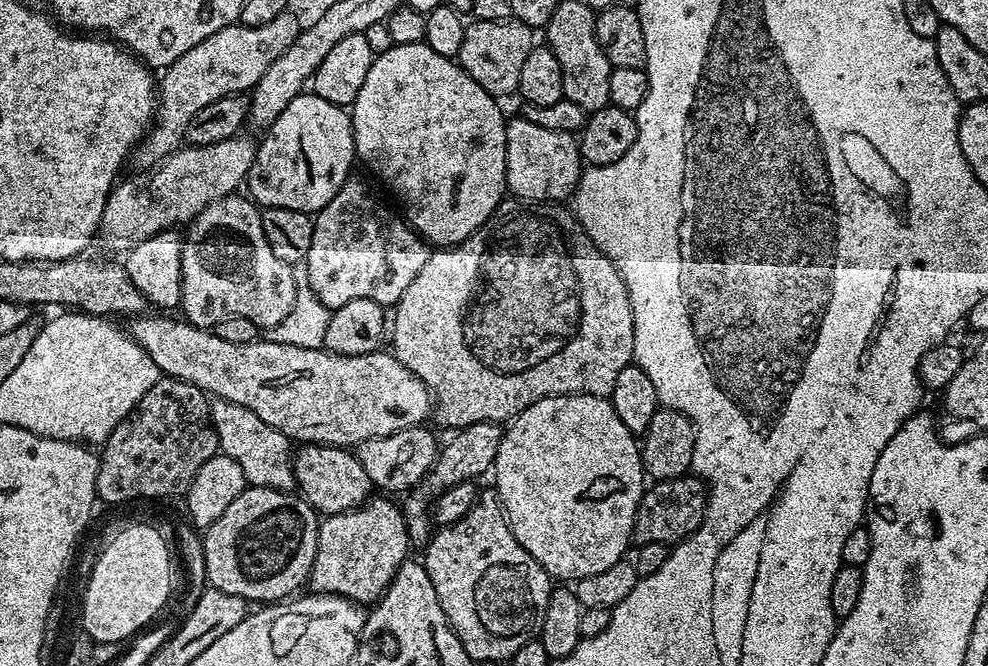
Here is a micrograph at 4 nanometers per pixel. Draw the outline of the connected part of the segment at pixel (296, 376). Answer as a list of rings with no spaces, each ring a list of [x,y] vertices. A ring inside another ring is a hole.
[[[141,314],[131,321],[130,334],[138,342],[138,346],[142,346],[142,350],[146,350],[146,354],[150,354],[150,358],[154,358],[154,366],[158,366],[158,370],[164,376],[173,376],[176,380],[185,380],[194,386],[198,386],[209,397],[218,400],[229,400],[230,402],[238,402],[238,406],[246,406],[246,410],[254,410],[254,414],[258,414],[258,418],[262,418],[262,422],[266,422],[266,426],[274,426],[281,434],[287,436],[289,441],[297,442],[301,445],[305,444],[328,444],[331,448],[351,449],[358,446],[362,442],[366,442],[370,438],[378,438],[379,436],[389,436],[398,430],[406,430],[414,428],[425,423],[424,420],[429,419],[430,413],[434,408],[432,393],[428,391],[428,387],[422,381],[410,374],[410,370],[406,370],[406,366],[402,366],[402,362],[398,362],[398,358],[392,355],[388,350],[377,350],[370,354],[358,354],[357,356],[343,356],[342,354],[334,354],[325,350],[323,347],[316,349],[302,349],[300,346],[283,345],[280,342],[272,342],[267,338],[261,338],[254,342],[225,342],[223,338],[218,338],[215,331],[207,328],[199,328],[188,323],[183,318],[171,320],[171,315],[156,314],[160,316],[148,316],[149,314]]]

